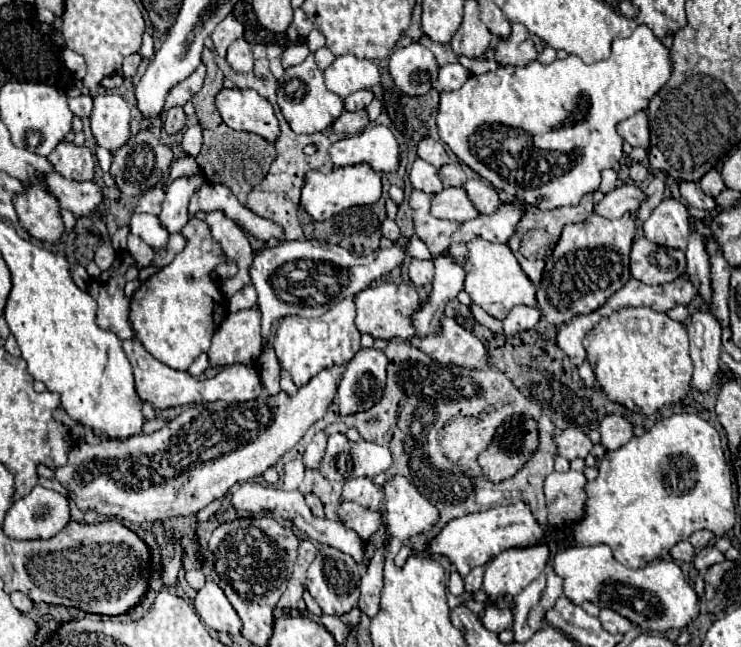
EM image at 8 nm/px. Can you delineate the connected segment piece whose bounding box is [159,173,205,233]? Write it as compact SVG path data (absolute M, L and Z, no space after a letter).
M201 173L189 177L177 177L169 185L165 185L165 201L163 211L159 213L161 223L169 229L169 233L181 231L189 221L189 199L203 185Z

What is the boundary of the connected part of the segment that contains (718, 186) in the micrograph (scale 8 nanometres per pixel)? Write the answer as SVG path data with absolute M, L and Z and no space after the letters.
M711 169L711 171L707 171L707 173L699 179L699 187L703 189L705 195L715 197L715 195L719 195L719 193L725 189L725 183L723 183L721 175L719 175L715 169Z

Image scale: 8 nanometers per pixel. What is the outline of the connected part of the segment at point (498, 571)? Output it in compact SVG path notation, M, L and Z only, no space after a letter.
M545 543L505 549L487 565L483 589L487 591L487 595L517 595L541 575L547 557L549 547Z

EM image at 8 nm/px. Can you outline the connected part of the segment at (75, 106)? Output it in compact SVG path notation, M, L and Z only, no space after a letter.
M90 95L68 97L71 111L81 119L89 117L93 108L93 98Z

